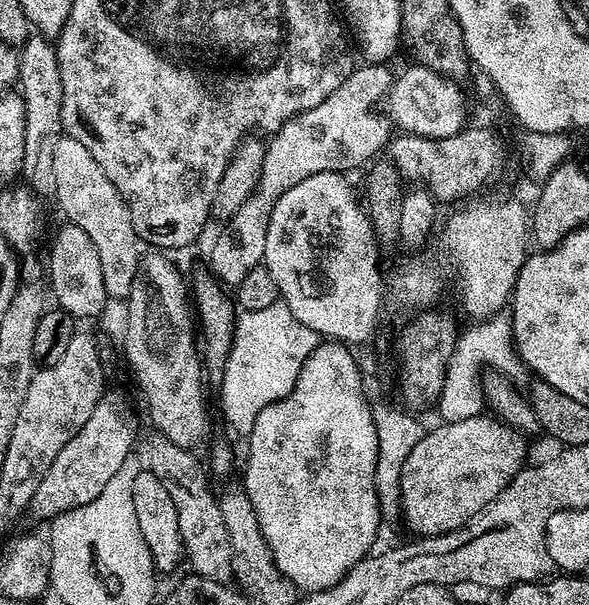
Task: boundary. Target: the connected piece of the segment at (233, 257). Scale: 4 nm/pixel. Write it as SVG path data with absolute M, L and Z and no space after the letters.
M362 64L355 68L328 96L328 100L320 100L316 108L308 108L300 112L295 118L289 118L276 133L265 143L264 168L260 172L260 182L244 200L240 206L240 212L236 212L225 223L226 226L214 238L214 243L210 246L210 263L208 269L223 286L227 288L237 288L240 280L252 272L252 268L263 265L264 262L264 244L268 240L268 220L272 216L272 208L288 188L300 184L300 180L308 180L308 176L319 174L320 172L347 172L365 167L371 160L377 159L378 154L387 149L392 137L392 123L385 113L377 114L374 109L378 106L378 101L385 99L389 95L390 87L393 86L395 75L390 74L389 65L386 64Z

